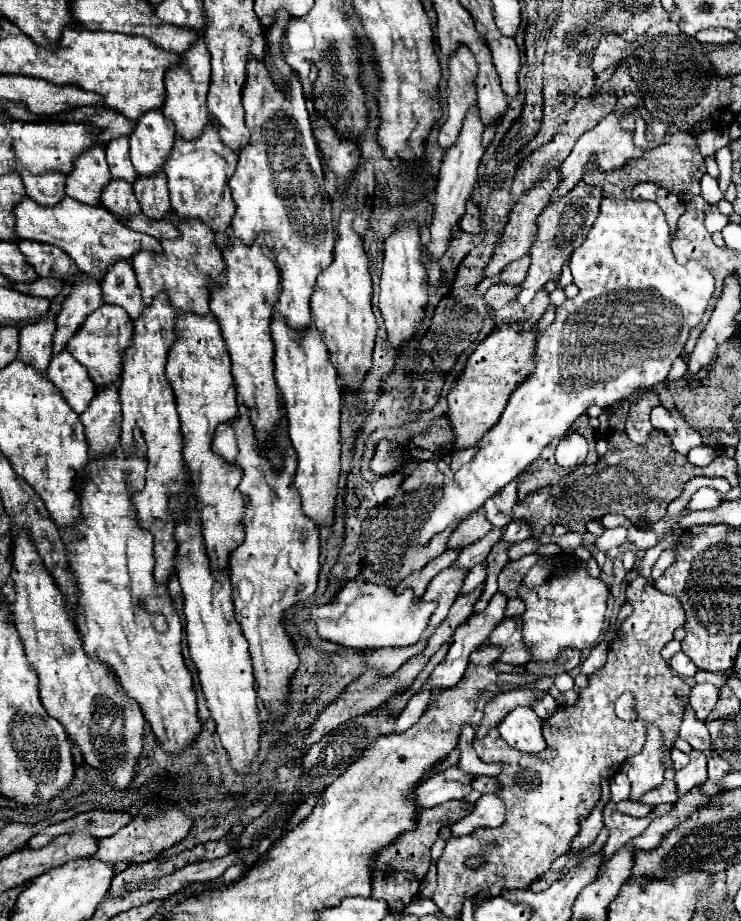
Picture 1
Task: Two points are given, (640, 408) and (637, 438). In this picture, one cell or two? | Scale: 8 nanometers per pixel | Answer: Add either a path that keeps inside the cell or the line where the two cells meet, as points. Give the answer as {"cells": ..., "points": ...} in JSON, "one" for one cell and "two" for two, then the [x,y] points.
{"cells":"one","points":[[630,426],[636,436]]}

